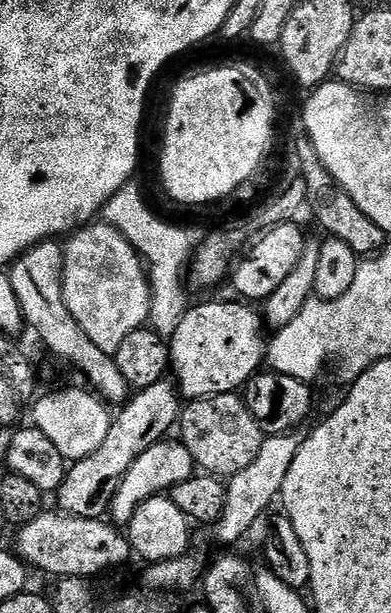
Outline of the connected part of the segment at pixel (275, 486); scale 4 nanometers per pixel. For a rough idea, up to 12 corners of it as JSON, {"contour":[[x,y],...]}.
{"contour":[[300,431],[265,436],[250,467],[227,478],[211,526],[236,547],[279,498]]}

